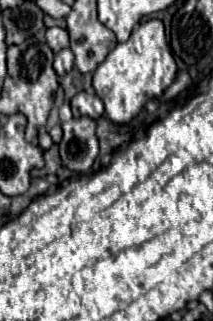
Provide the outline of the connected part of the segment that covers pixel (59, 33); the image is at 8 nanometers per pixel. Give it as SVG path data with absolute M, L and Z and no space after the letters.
M54 26L54 28L48 28L48 30L46 30L46 42L48 42L48 46L50 46L54 52L58 52L58 50L62 50L62 48L68 48L70 38L68 38L68 32L66 32L64 28Z

